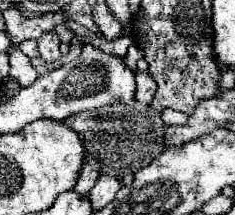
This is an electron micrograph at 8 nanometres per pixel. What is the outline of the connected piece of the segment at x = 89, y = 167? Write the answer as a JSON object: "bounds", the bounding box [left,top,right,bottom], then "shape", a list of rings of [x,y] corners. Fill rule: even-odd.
{"bounds":[74,152,100,196],"shape":[[[88,152],[88,158],[84,160],[84,166],[82,166],[82,170],[80,170],[80,178],[78,178],[78,182],[76,182],[76,186],[74,186],[74,192],[76,194],[80,194],[80,196],[88,196],[88,192],[92,190],[92,186],[96,184],[96,180],[98,180],[98,170],[100,170],[100,166],[98,166],[98,162],[92,158],[92,154]]]}

